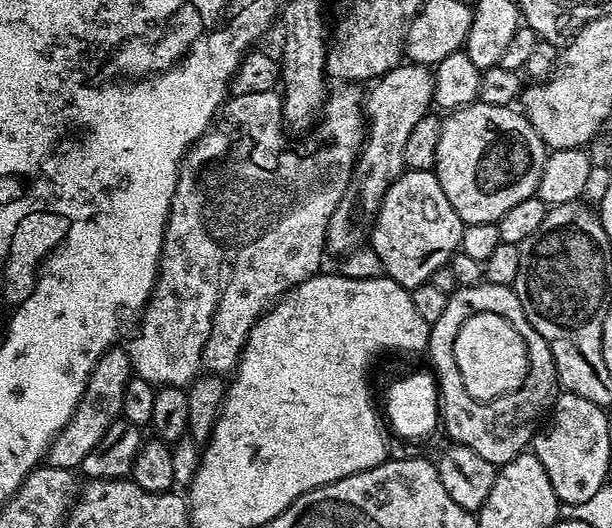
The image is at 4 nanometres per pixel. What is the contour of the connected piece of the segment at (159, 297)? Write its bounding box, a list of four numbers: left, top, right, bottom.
[128,84,365,388]

